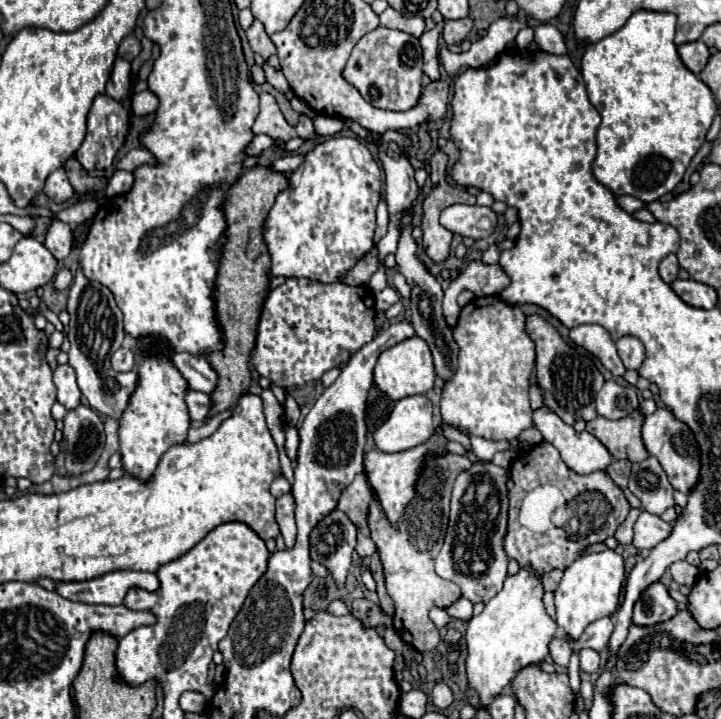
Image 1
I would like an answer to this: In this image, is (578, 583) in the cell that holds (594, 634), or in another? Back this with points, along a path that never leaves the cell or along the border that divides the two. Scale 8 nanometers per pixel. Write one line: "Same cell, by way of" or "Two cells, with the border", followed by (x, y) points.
Two cells, with the border (575, 639), (582, 635), (587, 625), (590, 625), (597, 619), (601, 619), (601, 617), (609, 616)

